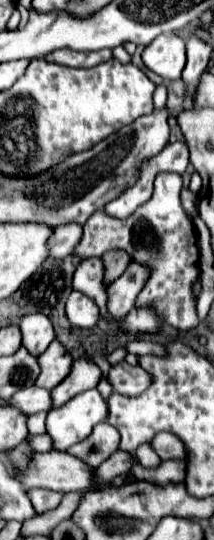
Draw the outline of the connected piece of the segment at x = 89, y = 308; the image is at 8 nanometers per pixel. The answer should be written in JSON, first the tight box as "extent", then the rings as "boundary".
{"extent":[65,291,99,327],"boundary":[[[73,291],[65,303],[67,321],[75,327],[95,327],[99,321],[99,307],[83,293]]]}

